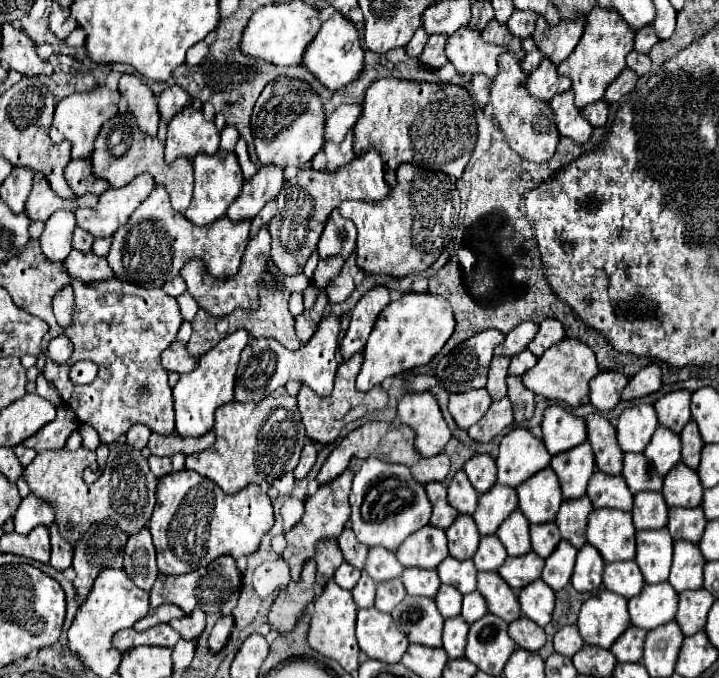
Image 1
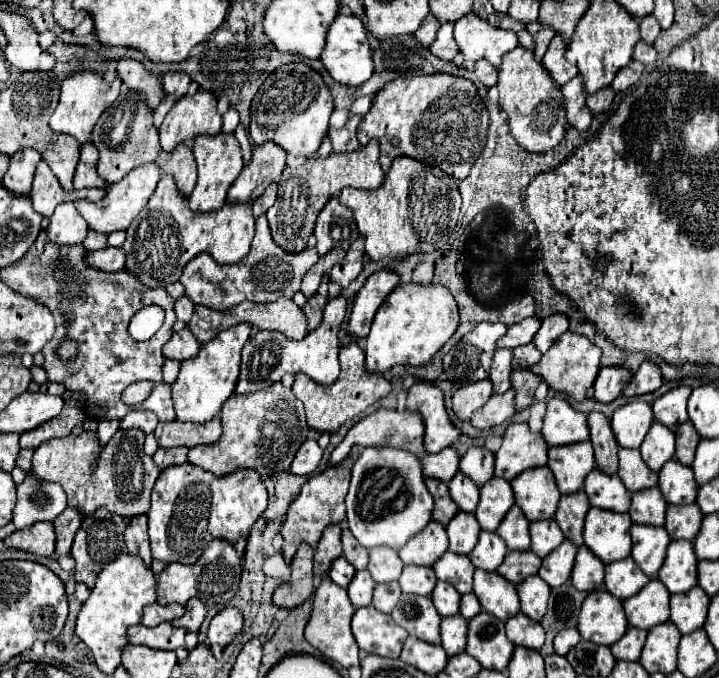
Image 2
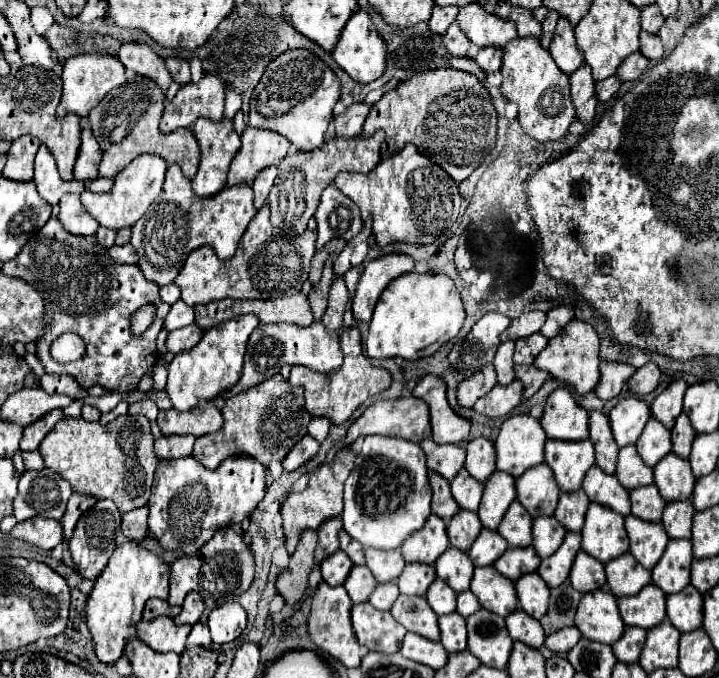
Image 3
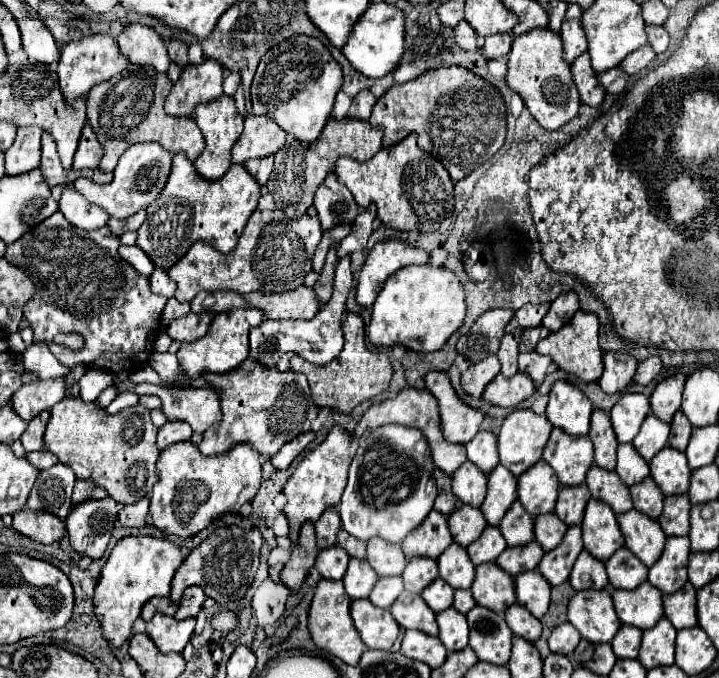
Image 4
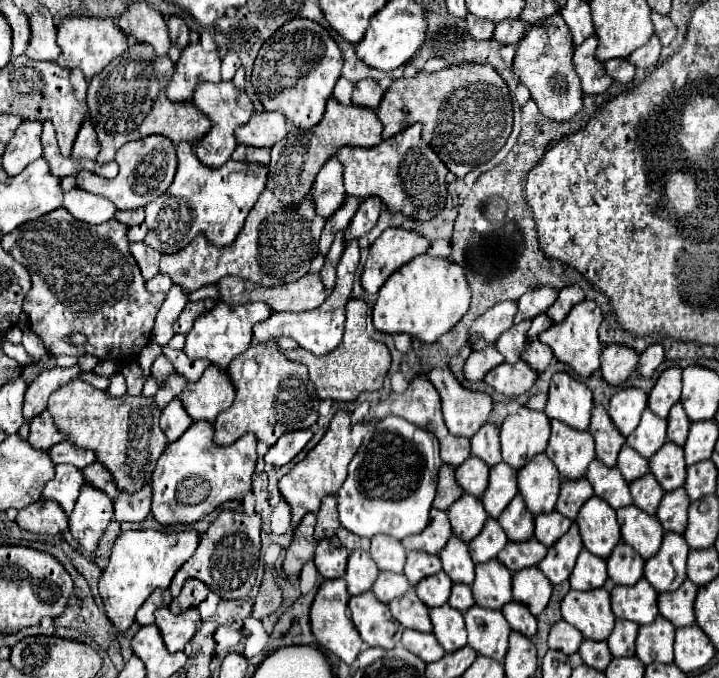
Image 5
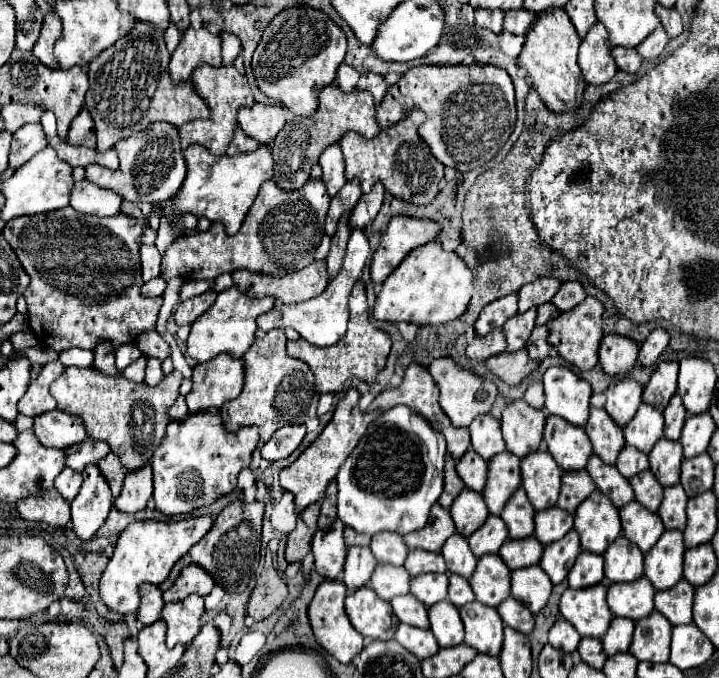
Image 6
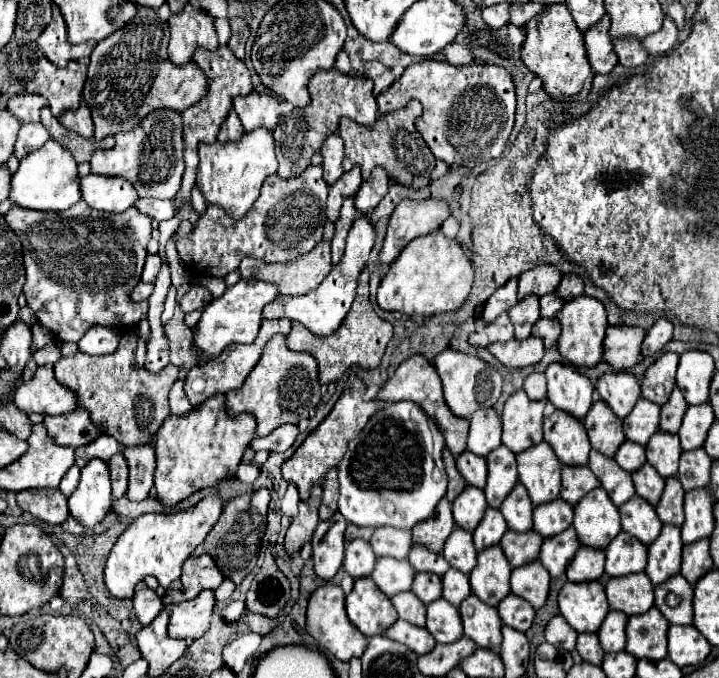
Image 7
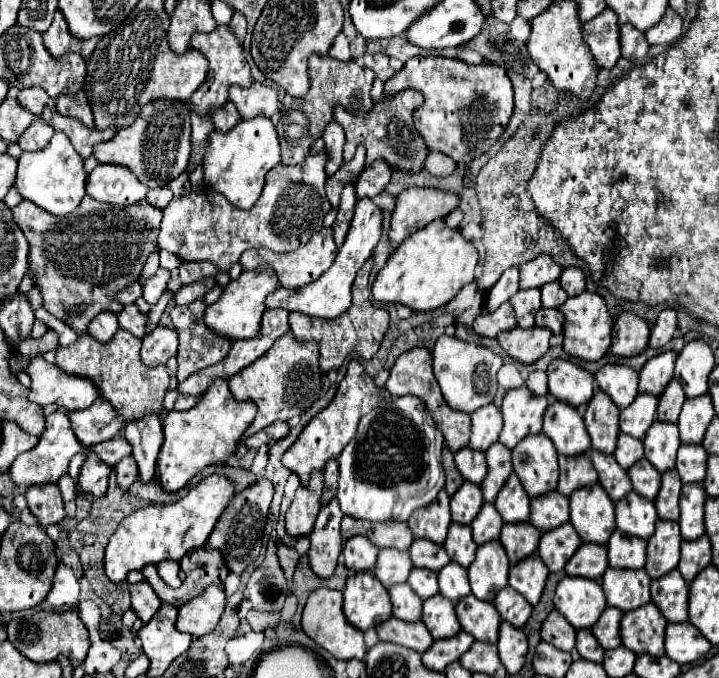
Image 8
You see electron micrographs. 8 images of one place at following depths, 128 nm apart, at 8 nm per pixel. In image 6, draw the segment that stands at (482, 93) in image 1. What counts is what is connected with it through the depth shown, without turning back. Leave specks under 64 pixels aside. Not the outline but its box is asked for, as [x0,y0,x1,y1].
[504,8,536,34]

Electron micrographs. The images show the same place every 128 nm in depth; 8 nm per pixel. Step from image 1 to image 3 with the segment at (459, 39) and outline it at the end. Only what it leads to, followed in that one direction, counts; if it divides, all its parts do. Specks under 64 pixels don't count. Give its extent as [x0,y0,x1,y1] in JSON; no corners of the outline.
[456,2,516,48]

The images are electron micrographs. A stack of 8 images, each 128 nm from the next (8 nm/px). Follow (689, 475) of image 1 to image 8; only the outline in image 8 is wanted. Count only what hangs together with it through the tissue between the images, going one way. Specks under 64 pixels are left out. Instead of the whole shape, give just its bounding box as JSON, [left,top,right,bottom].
[644,422,680,472]

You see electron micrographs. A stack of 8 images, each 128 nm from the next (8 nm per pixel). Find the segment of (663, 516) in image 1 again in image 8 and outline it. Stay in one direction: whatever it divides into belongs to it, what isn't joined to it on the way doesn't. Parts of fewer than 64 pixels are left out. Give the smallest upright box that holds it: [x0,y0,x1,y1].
[628,458,660,500]

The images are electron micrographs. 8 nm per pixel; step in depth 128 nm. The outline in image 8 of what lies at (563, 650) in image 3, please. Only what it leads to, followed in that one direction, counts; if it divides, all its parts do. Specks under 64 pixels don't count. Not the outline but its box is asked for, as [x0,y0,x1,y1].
[542,610,576,652]

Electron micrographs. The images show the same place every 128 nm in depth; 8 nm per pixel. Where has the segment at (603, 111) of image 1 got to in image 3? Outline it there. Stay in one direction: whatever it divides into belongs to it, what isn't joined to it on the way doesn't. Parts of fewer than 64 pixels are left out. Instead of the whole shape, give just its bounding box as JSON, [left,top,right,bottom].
[596,76,622,102]

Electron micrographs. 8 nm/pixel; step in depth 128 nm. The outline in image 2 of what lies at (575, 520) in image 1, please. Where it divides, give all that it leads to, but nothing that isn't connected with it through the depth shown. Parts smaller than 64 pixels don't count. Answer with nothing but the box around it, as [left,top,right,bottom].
[554,490,590,546]

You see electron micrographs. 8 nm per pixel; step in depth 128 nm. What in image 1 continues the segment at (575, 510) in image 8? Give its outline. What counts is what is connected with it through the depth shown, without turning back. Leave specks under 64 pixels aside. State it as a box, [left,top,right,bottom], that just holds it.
[588,508,636,562]

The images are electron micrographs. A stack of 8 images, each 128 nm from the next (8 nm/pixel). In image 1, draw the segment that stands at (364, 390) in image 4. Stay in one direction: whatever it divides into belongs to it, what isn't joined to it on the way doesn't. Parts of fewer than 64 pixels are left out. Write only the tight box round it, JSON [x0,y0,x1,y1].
[298,354,388,444]

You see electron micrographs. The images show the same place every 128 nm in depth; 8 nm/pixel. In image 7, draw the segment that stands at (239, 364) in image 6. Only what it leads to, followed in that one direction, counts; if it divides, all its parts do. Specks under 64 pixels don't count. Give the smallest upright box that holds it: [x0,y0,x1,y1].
[184,318,290,406]

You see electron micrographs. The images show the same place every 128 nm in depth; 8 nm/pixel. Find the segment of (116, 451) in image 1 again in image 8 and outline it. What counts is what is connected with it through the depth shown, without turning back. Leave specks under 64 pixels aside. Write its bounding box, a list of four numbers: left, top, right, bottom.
[56,328,170,422]

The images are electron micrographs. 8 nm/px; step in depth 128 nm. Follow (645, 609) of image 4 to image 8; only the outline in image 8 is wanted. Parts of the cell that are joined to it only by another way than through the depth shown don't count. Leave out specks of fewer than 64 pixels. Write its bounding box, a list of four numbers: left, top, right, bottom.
[602,568,650,612]

